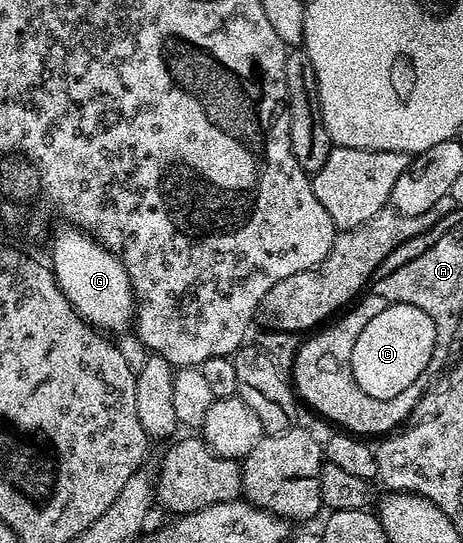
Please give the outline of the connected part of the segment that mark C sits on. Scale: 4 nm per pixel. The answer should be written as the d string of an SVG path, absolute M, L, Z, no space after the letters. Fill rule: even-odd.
M390 304L377 311L375 318L363 326L359 338L355 338L351 350L353 377L371 398L395 398L395 394L403 394L403 390L416 385L434 350L435 322L415 306Z

